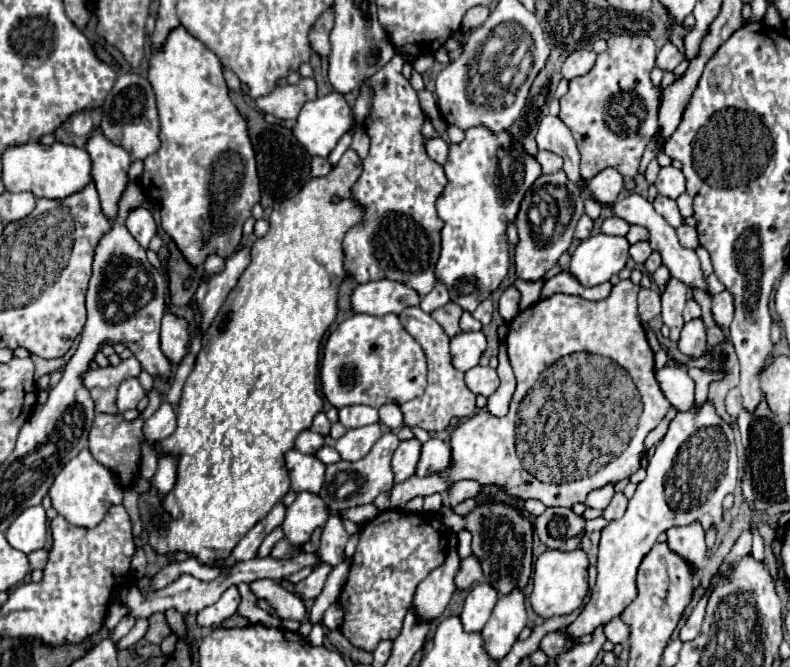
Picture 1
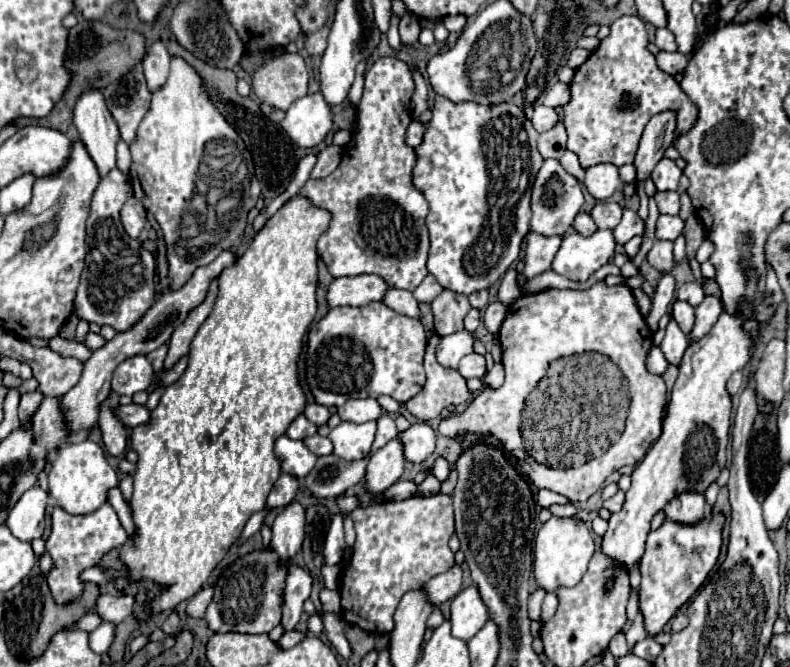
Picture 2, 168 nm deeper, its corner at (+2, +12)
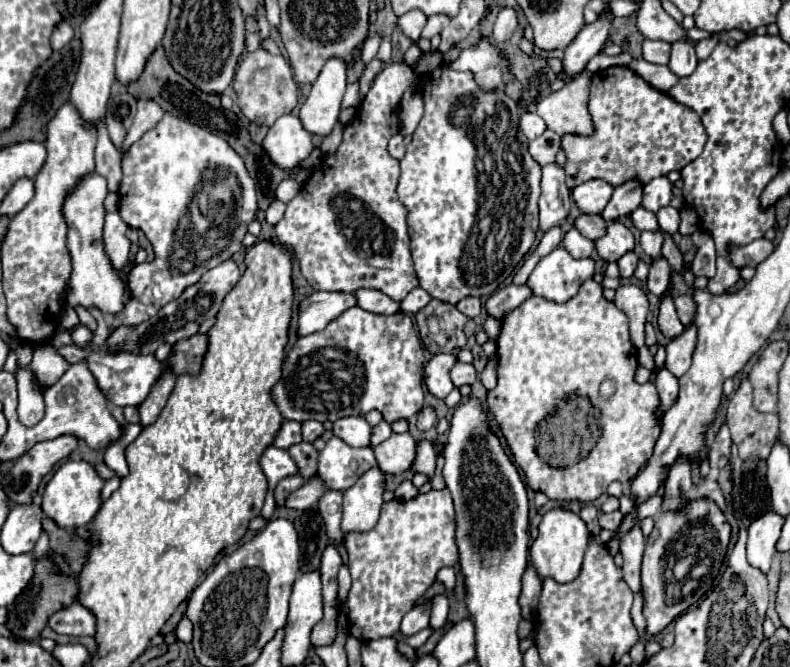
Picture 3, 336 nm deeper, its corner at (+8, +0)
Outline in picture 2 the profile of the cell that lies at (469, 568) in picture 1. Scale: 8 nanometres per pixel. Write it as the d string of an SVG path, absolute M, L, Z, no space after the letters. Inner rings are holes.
M454 564L450 568L450 572L442 572L426 584L428 600L432 604L442 604L442 602L454 598L460 592L460 588L462 588L462 566L460 564Z

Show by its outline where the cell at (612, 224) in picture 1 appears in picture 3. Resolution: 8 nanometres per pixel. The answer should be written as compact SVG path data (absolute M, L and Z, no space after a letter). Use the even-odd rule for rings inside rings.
M580 214L580 216L576 218L576 222L574 222L574 228L576 228L582 236L586 236L586 238L590 238L590 240L598 240L598 238L602 238L602 236L606 234L606 222L604 222L598 214L594 214L594 216L590 216L590 214Z

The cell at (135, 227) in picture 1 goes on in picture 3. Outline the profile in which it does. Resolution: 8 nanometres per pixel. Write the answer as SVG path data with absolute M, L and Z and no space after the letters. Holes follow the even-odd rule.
M118 212L106 214L102 240L104 240L104 250L108 252L108 260L110 260L112 268L116 268L116 270L122 270L128 264L130 240L126 238L126 230L128 230L128 226L124 224L124 220L120 218Z

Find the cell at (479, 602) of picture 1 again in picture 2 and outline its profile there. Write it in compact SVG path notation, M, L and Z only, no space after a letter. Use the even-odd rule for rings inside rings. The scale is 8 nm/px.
M468 586L458 592L452 600L452 636L460 640L470 640L488 620L488 608L482 604L482 596L478 596L476 586Z

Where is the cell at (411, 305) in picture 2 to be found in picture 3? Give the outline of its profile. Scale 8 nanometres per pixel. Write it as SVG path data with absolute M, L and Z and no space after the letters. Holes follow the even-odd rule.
M360 288L354 292L356 302L360 308L374 312L374 314L394 314L400 310L400 304L382 294L380 290L370 290L370 288Z

